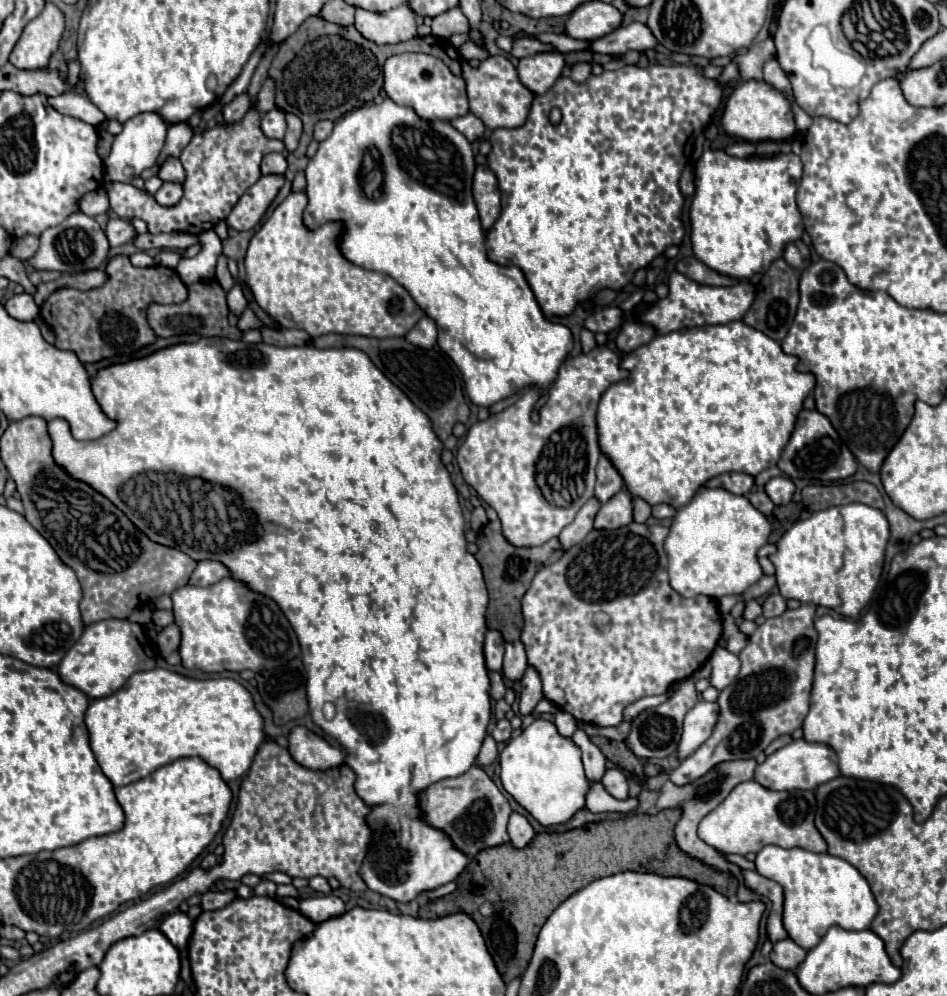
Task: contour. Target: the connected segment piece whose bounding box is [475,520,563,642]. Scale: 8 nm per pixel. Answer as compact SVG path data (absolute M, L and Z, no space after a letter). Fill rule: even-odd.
M491 520L477 538L477 546L479 552L475 554L477 562L483 568L483 576L485 576L485 584L489 590L489 608L487 608L487 626L489 628L497 628L507 642L515 642L521 638L521 630L523 630L523 616L521 616L521 598L527 592L533 576L537 574L539 566L543 566L545 562L553 562L559 560L563 554L563 546L559 542L559 538L553 538L549 542L545 542L543 546L533 546L533 548L517 548L513 544L509 544L505 540L505 536L501 534L501 522L499 520Z

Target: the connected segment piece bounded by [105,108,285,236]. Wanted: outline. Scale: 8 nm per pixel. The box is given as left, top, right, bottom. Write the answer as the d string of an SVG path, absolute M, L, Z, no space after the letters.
M249 110L247 116L237 124L227 126L215 126L211 130L205 130L203 134L195 134L191 142L183 148L179 157L185 170L185 182L183 198L179 204L165 208L155 202L155 198L131 184L123 182L105 182L105 192L111 202L111 210L119 218L141 218L149 224L149 232L189 232L189 234L201 234L209 228L213 228L217 222L225 220L231 212L233 204L237 204L239 196L253 186L259 176L259 164L263 154L269 152L283 152L281 140L267 138L259 128L257 110Z

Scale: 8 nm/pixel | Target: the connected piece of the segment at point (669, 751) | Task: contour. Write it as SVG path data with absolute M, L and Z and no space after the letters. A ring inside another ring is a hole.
M691 678L689 680L683 680L679 684L679 690L667 702L663 702L657 708L645 710L645 712L641 712L637 716L637 720L633 722L631 734L625 740L625 744L631 748L631 752L637 758L651 758L651 760L657 758L659 760L659 758L675 756L677 754L681 732L683 732L683 718L697 704L697 700L699 700L699 696L697 696L697 690L695 690L695 680L691 680Z

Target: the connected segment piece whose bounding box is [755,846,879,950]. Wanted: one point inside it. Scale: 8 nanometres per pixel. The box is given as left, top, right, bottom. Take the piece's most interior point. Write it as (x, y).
(821, 890)

